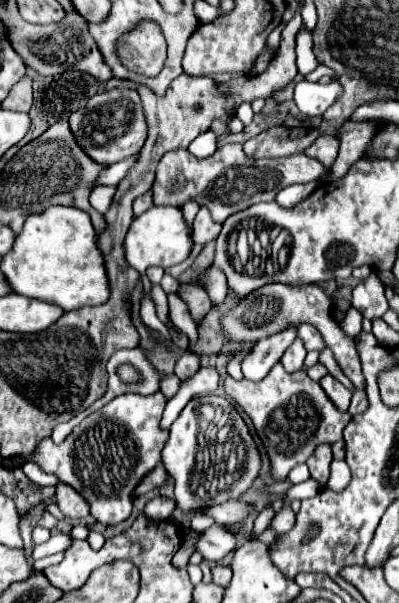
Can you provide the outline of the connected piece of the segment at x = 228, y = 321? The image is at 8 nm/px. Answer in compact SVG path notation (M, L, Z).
M270 283L264 285L256 291L252 291L246 299L242 299L236 307L232 307L224 317L222 317L222 327L230 339L230 343L256 343L262 337L276 335L292 325L300 323L310 323L314 325L322 339L326 341L328 349L332 349L334 359L342 367L344 375L354 383L356 389L364 389L364 377L362 377L362 367L360 367L360 357L356 349L356 341L348 337L340 323L334 319L334 307L332 299L324 293L320 285L304 285L304 287L290 287L282 283Z

